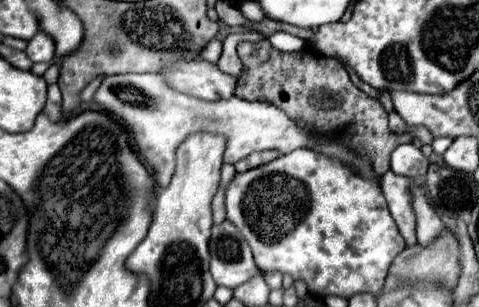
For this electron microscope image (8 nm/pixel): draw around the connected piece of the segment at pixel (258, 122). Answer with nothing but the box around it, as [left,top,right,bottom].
[95,74,381,188]

